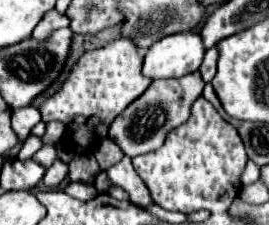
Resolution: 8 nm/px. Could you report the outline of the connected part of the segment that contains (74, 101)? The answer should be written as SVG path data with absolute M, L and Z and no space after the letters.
M119 38L105 48L83 54L63 88L39 108L43 122L63 122L67 126L67 144L71 146L71 150L75 150L77 154L87 152L87 148L95 144L95 126L99 122L113 122L113 118L119 116L125 106L139 98L151 84L151 78L145 78L141 74L141 62L143 54L137 46L133 46L133 42L129 42L129 38Z

